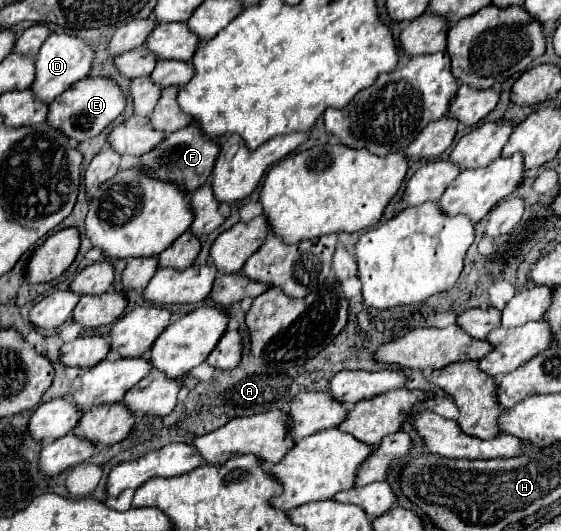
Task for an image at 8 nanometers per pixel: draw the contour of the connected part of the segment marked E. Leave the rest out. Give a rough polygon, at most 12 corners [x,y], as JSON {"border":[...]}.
{"border":[[83,78],[49,104],[47,124],[83,142],[125,108],[109,78]]}

